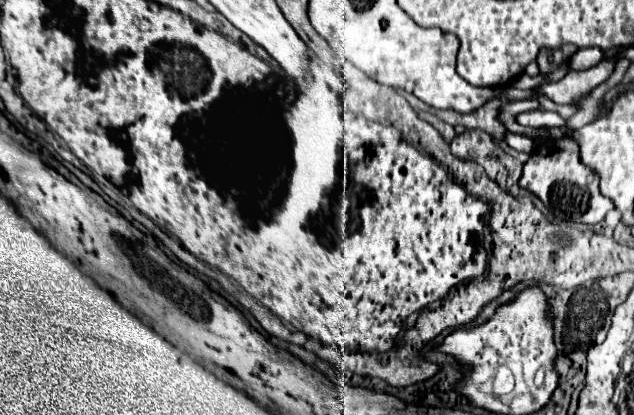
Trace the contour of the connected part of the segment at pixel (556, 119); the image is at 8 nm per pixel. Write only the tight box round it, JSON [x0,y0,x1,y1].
[516,109,566,127]

